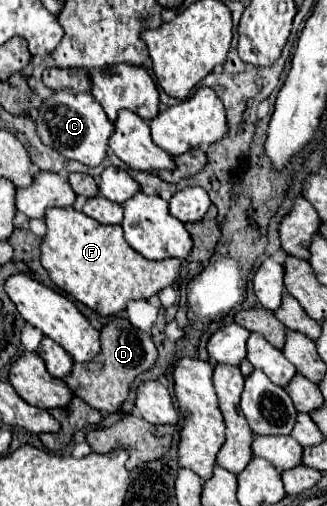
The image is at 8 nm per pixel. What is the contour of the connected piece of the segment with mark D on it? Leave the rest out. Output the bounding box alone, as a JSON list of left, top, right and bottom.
[65,316,157,412]

